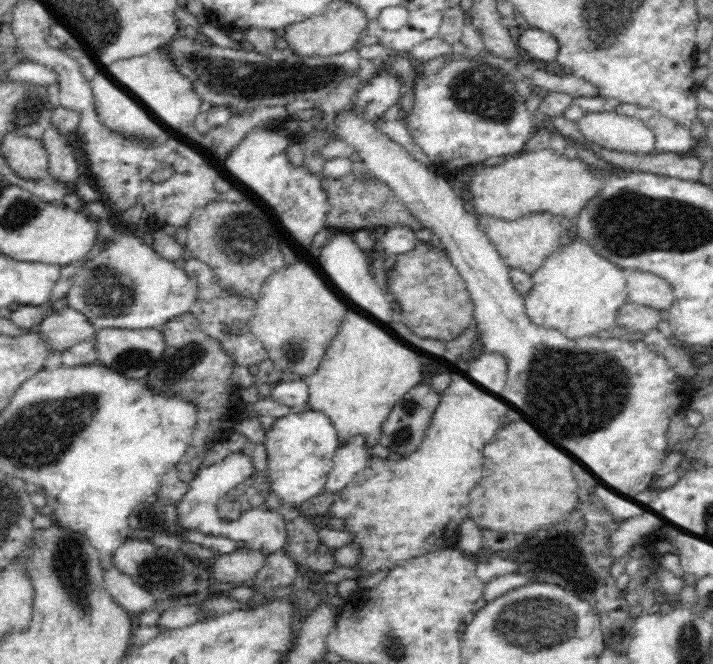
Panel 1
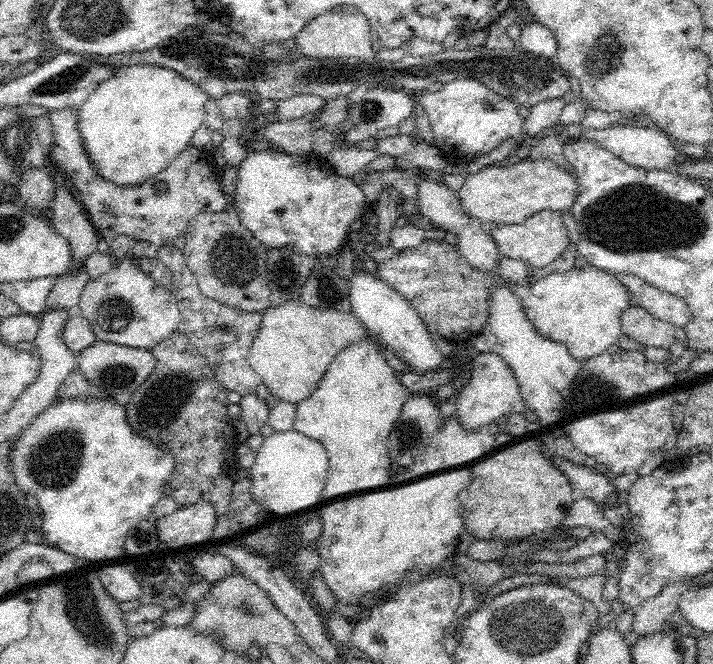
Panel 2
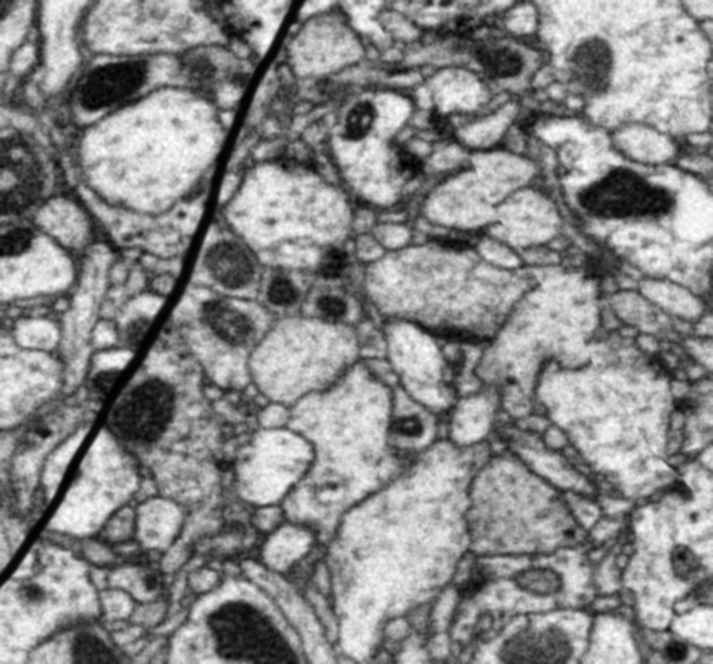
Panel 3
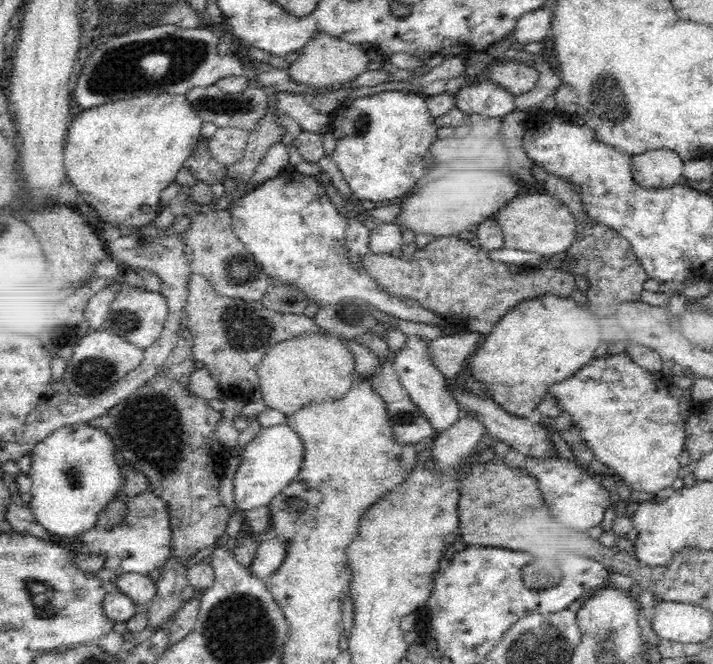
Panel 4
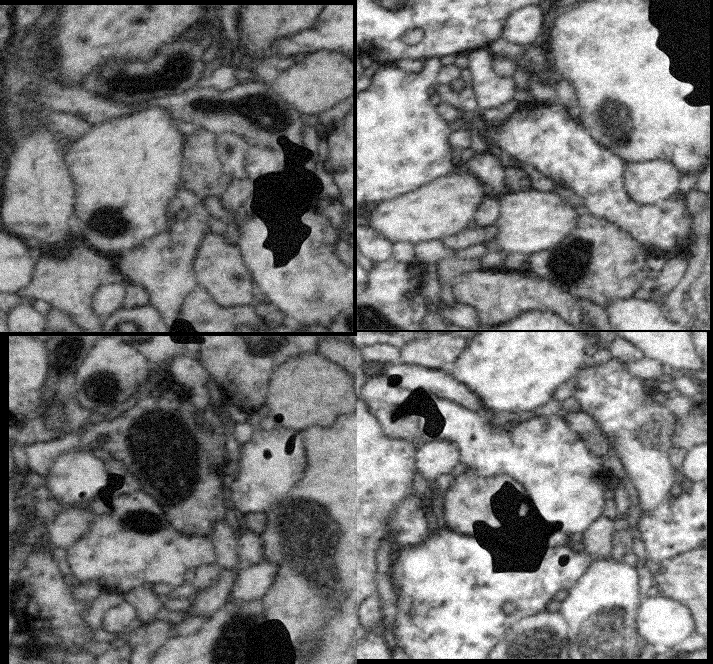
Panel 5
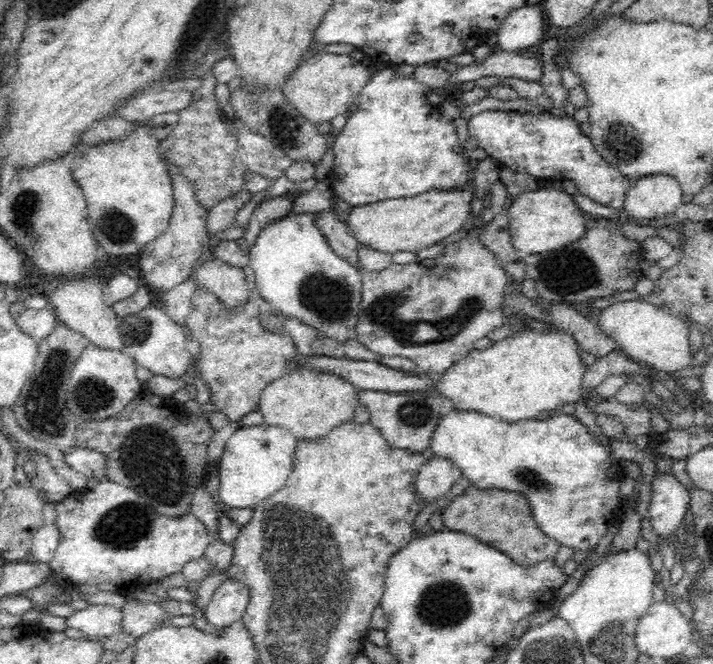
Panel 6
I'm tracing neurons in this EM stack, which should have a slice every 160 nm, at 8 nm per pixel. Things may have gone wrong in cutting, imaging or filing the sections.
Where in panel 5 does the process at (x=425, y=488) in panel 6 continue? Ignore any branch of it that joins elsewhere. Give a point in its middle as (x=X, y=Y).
(x=435, y=460)

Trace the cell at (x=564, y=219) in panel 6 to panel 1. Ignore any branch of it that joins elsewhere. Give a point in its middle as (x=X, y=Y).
(x=524, y=244)

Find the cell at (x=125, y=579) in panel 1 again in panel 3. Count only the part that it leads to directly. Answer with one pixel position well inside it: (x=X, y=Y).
(x=116, y=605)

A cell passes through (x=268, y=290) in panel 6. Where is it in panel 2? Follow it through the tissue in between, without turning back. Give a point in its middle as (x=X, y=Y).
(x=283, y=199)

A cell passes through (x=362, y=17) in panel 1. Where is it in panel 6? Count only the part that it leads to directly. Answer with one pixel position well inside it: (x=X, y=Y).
(x=326, y=85)

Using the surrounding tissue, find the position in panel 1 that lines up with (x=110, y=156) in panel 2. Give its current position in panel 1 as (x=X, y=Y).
(x=119, y=141)

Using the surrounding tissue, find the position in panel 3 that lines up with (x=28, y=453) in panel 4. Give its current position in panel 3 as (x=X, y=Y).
(x=44, y=467)

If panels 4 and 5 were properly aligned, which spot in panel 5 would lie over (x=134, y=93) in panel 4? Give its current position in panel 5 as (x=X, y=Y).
(x=130, y=98)

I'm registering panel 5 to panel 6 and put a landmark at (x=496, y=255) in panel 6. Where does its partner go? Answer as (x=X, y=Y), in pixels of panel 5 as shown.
(x=493, y=252)

